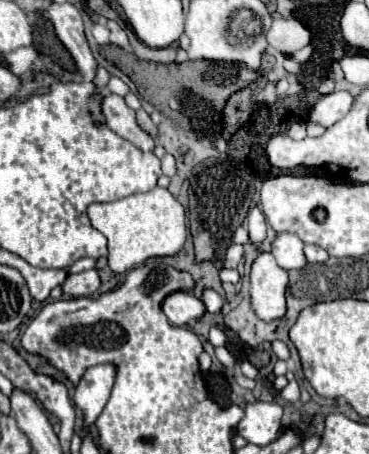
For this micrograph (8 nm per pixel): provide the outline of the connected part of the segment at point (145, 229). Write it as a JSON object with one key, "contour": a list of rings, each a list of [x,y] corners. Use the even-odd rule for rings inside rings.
{"contour":[[[163,187],[135,193],[111,203],[93,203],[87,209],[91,225],[109,241],[109,267],[115,273],[131,271],[151,257],[175,257],[185,245],[185,209]]]}

